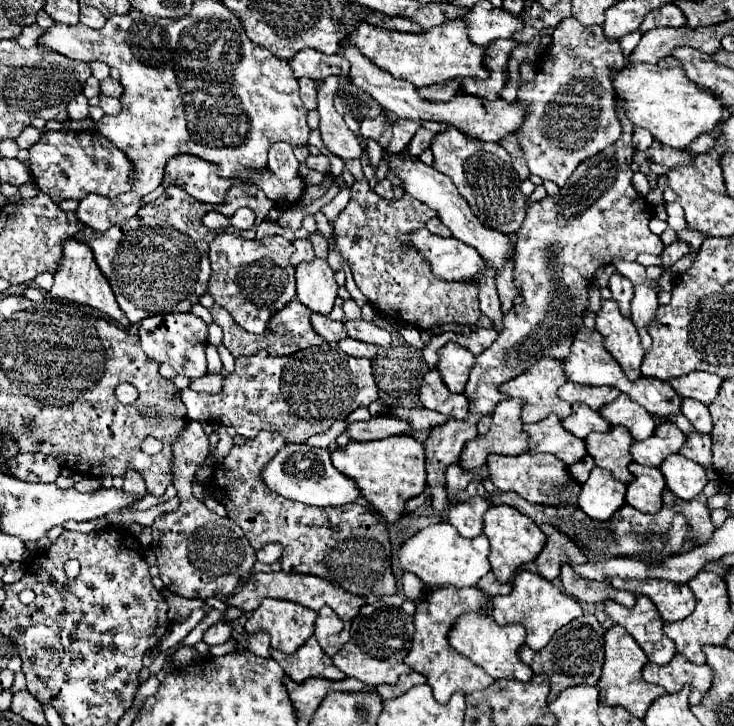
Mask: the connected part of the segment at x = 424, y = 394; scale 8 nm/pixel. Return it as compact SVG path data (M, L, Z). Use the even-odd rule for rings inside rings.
M430 369L424 375L422 389L420 389L420 403L426 409L434 409L438 413L444 413L446 417L464 419L468 417L468 399L466 395L458 395L448 391L446 383L440 377L440 371Z

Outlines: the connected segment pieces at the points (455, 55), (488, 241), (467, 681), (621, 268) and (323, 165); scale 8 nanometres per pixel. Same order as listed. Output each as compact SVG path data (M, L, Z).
M462 19L444 21L430 31L422 33L402 33L402 31L386 31L382 27L366 25L364 21L348 35L348 40L342 41L342 48L346 45L356 45L374 65L388 71L396 79L406 79L416 87L426 87L434 83L446 81L462 81L466 77L472 79L486 79L490 77L490 69L484 63L488 47L474 45L468 39L468 27Z
M384 155L388 159L390 169L402 179L402 187L418 201L426 203L428 207L432 207L434 211L438 211L438 217L442 219L444 225L448 225L448 229L452 231L452 235L460 241L464 241L466 245L472 245L474 249L478 249L478 253L484 257L484 261L496 271L500 273L504 269L504 265L508 261L514 261L516 251L514 251L514 243L510 241L508 235L498 233L496 229L488 229L486 225L482 225L476 215L472 213L472 209L468 207L468 203L464 201L464 197L458 193L456 185L442 173L438 173L434 167L424 165L418 159L404 159L398 155Z
M448 585L448 587L440 587L440 589L426 589L424 601L420 601L416 605L414 645L408 653L408 657L404 659L404 663L412 671L418 671L428 679L428 685L434 691L434 699L440 703L446 703L450 699L450 695L456 691L462 691L468 695L472 691L486 689L494 681L488 673L470 665L470 661L466 657L460 657L456 653L456 649L452 649L448 643L448 633L450 633L454 621L464 613L480 613L482 617L492 615L490 595L484 593L476 585L468 587L468 589L452 589L452 585Z
M616 257L614 259L614 267L618 273L622 273L624 277L628 277L632 283L640 283L640 281L648 281L646 277L646 271L640 263L632 263L632 261L624 261L622 257Z
M308 155L308 159L306 159L306 167L310 167L310 169L316 169L316 171L320 171L320 173L330 173L330 161L328 161L328 157L324 157L324 155Z

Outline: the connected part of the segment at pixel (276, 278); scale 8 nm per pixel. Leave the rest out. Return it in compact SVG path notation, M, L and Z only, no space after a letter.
M220 233L210 243L212 277L208 281L208 293L248 333L264 335L268 331L270 317L282 311L296 297L294 267L290 265L292 253L292 241L280 235L248 241L232 233Z

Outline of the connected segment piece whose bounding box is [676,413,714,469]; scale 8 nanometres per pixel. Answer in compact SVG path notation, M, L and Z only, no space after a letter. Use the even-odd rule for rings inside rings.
M680 413L680 417L676 417L676 425L688 437L688 445L684 445L684 449L680 449L680 455L700 463L706 469L712 469L714 467L712 465L712 437L698 433L682 413Z

